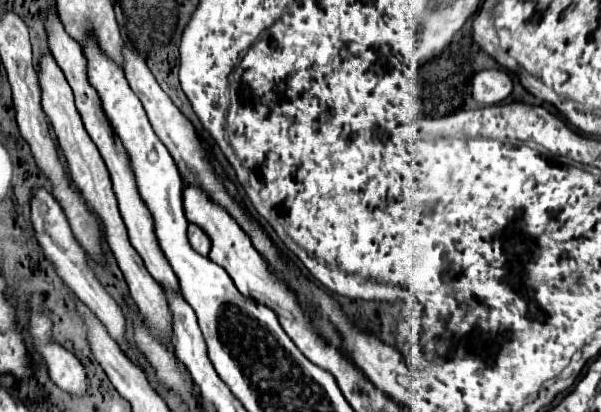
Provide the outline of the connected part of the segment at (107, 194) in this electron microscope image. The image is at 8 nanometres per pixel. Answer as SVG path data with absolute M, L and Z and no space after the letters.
M49 52L41 54L41 58L39 58L39 86L41 86L43 112L47 114L51 126L55 130L59 148L61 148L65 160L67 160L67 170L69 170L71 182L77 186L79 194L85 198L85 202L93 210L93 214L97 214L97 218L101 220L105 242L109 244L109 248L111 248L111 252L113 252L113 256L115 256L115 260L117 260L117 264L119 264L119 268L125 276L125 282L129 286L129 294L135 300L135 304L139 306L139 310L143 312L143 316L147 320L147 326L151 326L151 330L155 334L161 334L167 340L167 344L171 346L171 314L167 310L167 300L163 296L163 290L151 278L151 274L143 266L143 258L139 258L137 250L129 242L125 222L123 222L123 218L119 214L119 208L117 208L117 198L113 194L113 186L111 186L107 166L105 166L99 150L97 150L97 146L91 142L87 130L83 128L79 112L75 110L75 98L71 94L71 86L67 86L67 80L63 78L63 72L59 70L55 58L51 58Z

